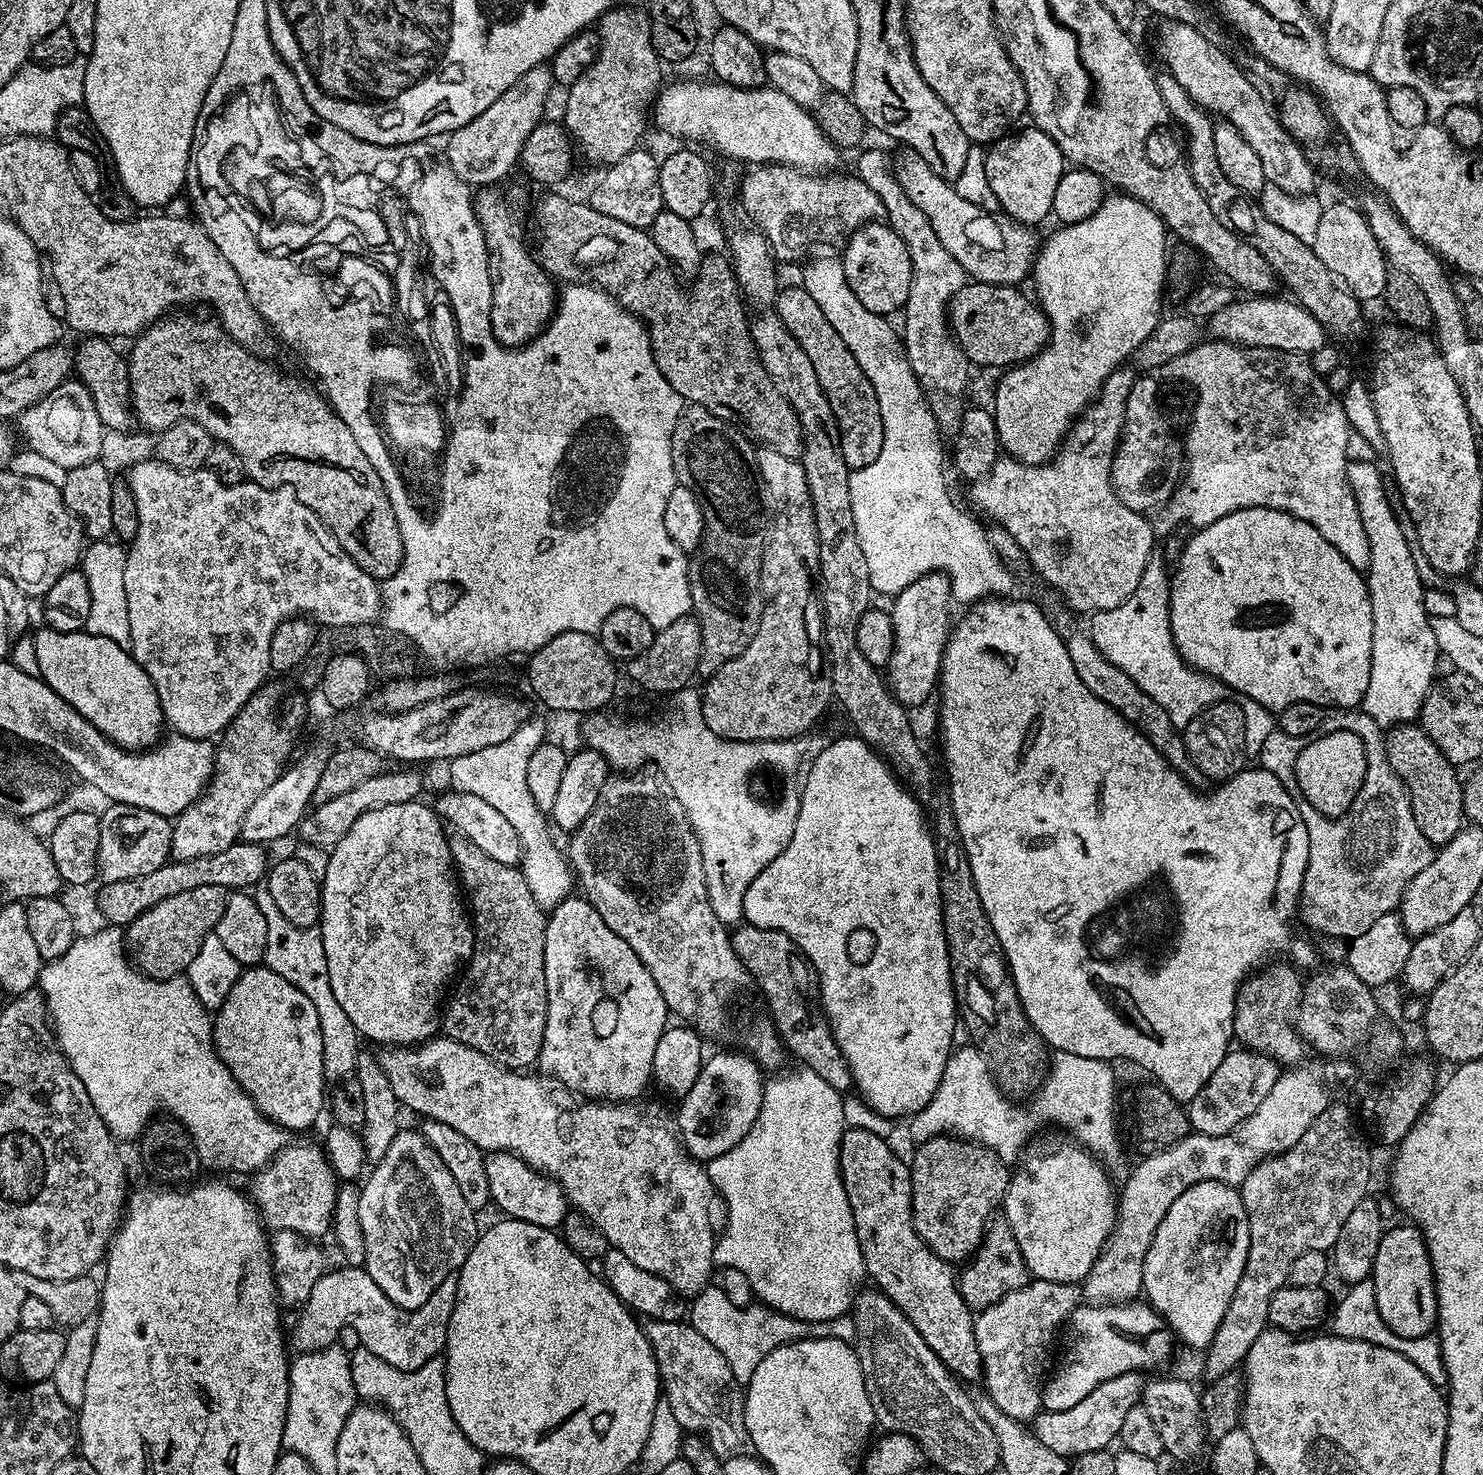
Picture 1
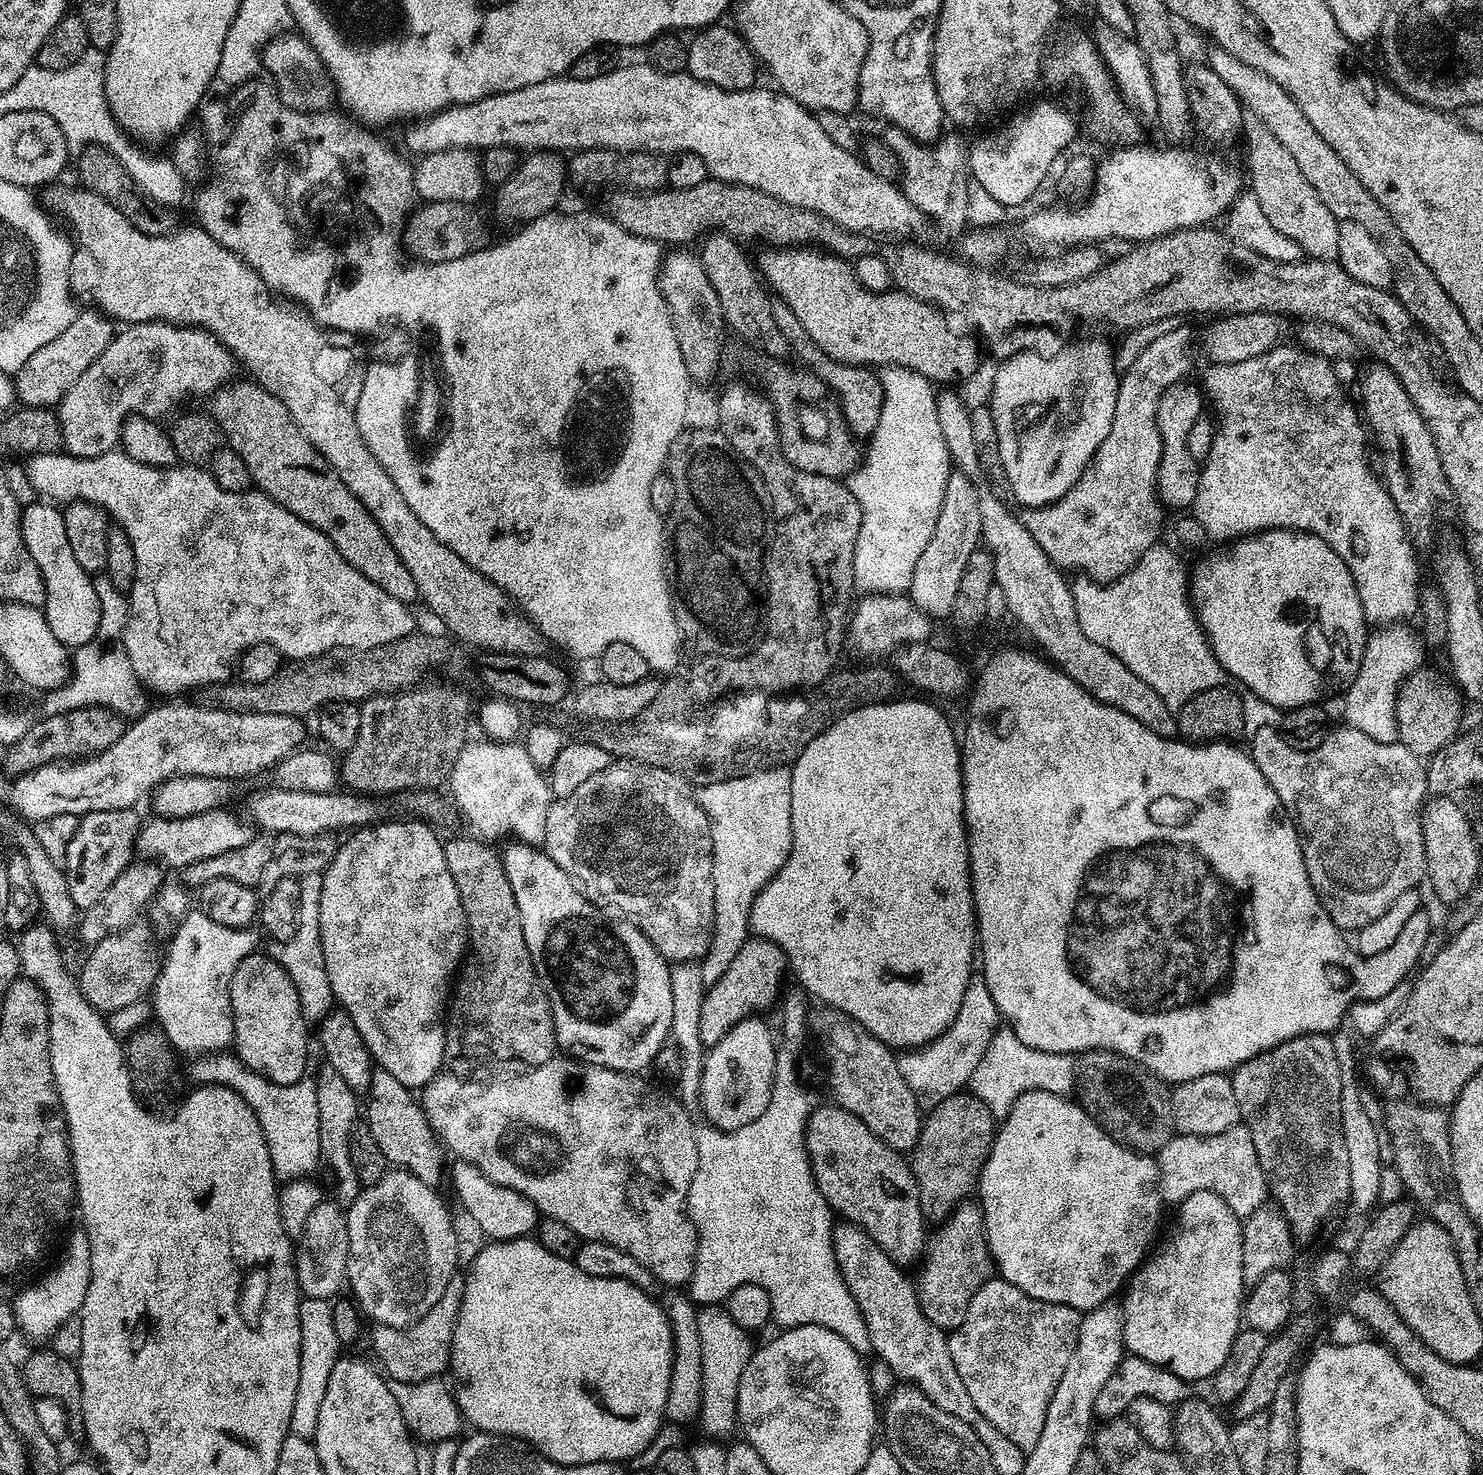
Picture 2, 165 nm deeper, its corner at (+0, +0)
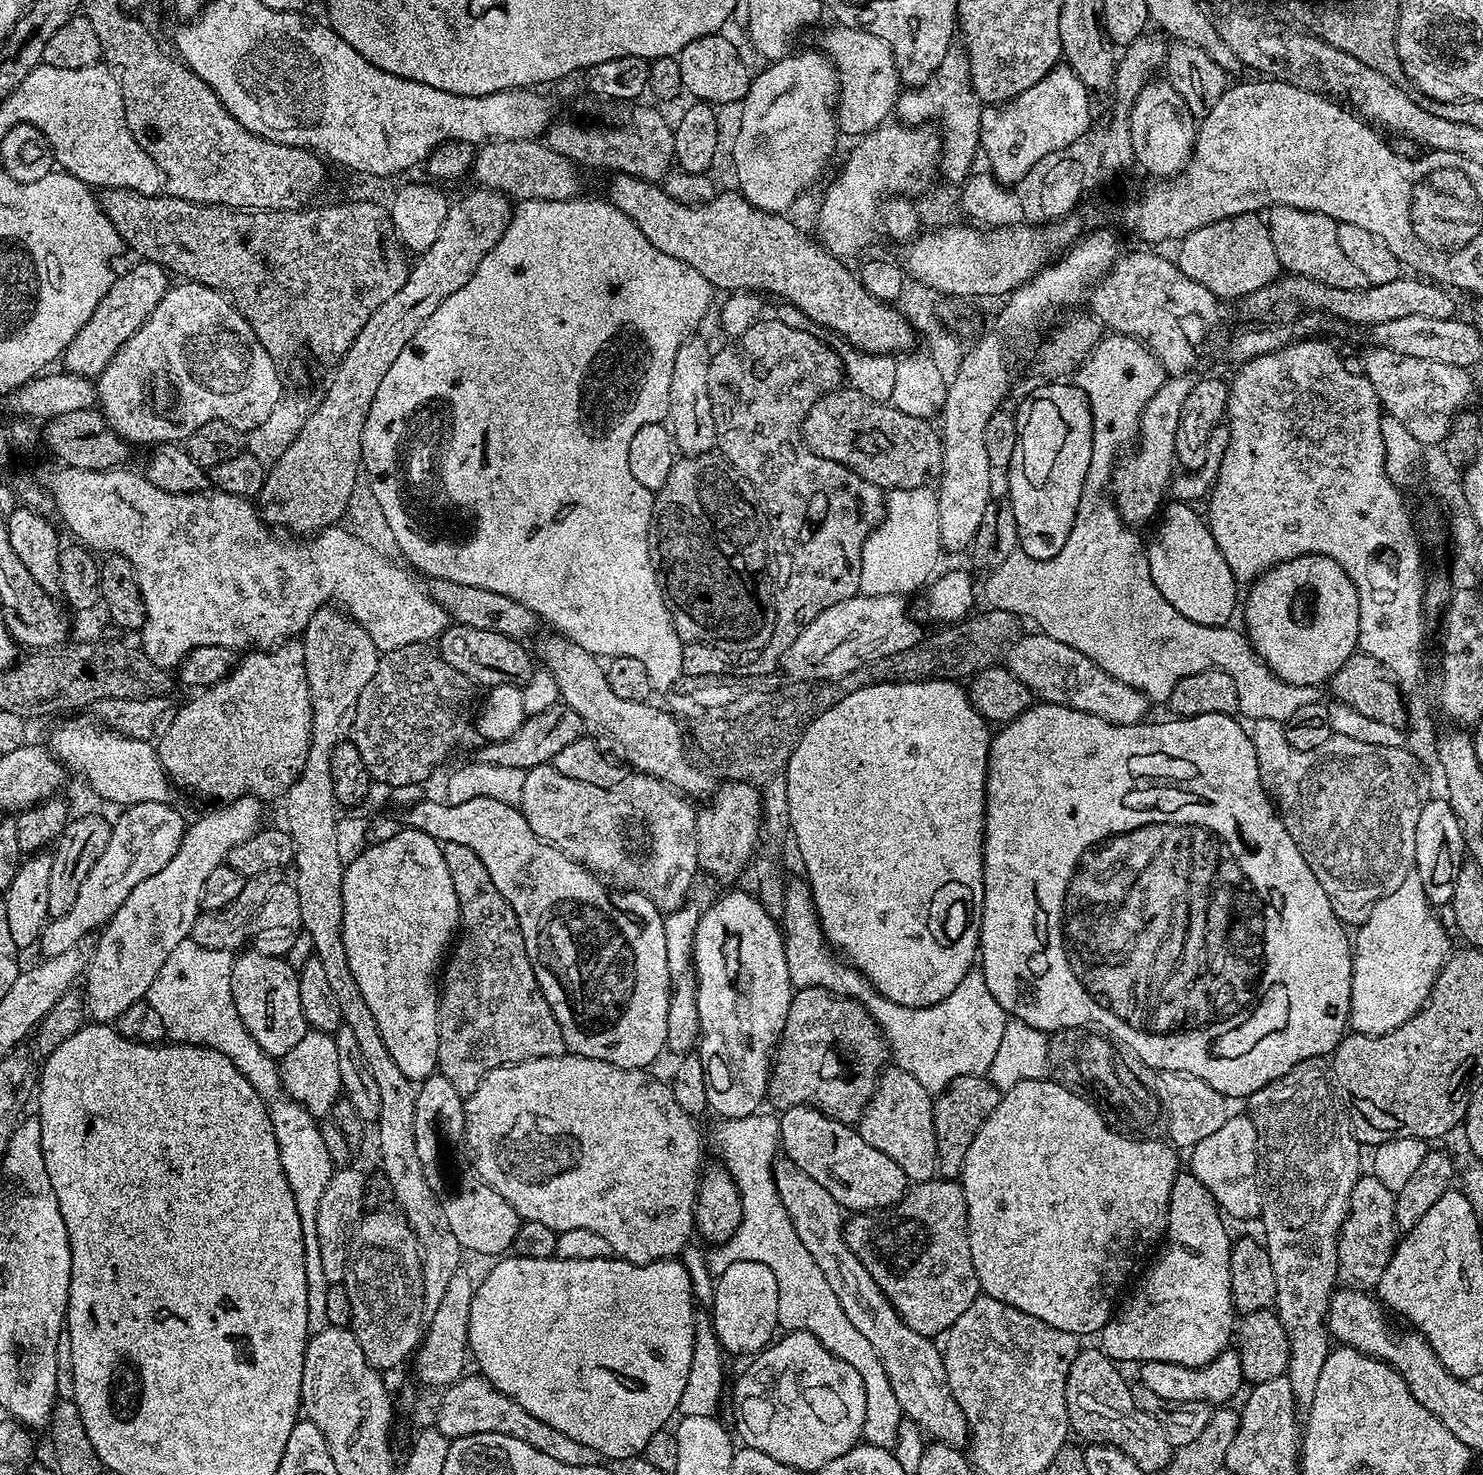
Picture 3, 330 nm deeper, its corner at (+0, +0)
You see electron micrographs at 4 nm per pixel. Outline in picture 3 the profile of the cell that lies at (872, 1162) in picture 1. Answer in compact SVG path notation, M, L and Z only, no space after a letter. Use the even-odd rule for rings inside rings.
M796 1104L793 1108L785 1108L779 1113L780 1122L780 1148L783 1155L791 1160L798 1170L810 1174L814 1182L819 1182L825 1190L830 1190L830 1198L840 1203L841 1208L852 1214L867 1214L877 1210L888 1210L896 1205L904 1193L909 1191L910 1181L902 1169L882 1154L882 1150L874 1150L866 1138L853 1125L843 1124L818 1110L808 1108L804 1104Z

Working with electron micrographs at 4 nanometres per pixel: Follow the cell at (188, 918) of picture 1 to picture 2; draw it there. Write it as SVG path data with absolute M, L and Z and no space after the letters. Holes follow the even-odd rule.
M133 922L120 932L102 938L102 942L91 945L84 965L78 971L78 983L86 1002L101 1014L139 1004L151 993L160 973L161 961L152 960L152 932L147 923Z

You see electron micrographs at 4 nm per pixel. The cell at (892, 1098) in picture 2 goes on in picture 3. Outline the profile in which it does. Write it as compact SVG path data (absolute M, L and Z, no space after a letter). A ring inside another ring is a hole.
M885 1067L876 1079L872 1100L860 1113L858 1131L874 1150L882 1150L891 1158L910 1182L931 1180L937 1175L936 1139L932 1117L933 1097L906 1070Z

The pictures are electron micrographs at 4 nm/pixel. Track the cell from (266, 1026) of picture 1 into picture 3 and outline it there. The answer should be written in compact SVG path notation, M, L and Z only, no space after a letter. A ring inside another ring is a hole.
M255 950L241 951L232 962L230 990L234 994L234 1006L238 1006L238 1018L242 1018L256 1048L266 1055L283 1058L310 1030L302 1014L302 1001L298 998L297 969L285 957Z

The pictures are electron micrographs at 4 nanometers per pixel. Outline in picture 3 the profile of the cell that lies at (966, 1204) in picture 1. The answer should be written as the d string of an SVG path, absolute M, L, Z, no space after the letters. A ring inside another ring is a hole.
M987 1075L963 1076L954 1078L933 1099L932 1117L934 1118L934 1138L936 1139L936 1167L939 1175L945 1180L956 1180L962 1166L966 1162L966 1150L970 1150L970 1142L974 1142L974 1134L994 1114L994 1106L998 1106L1001 1089L994 1087Z

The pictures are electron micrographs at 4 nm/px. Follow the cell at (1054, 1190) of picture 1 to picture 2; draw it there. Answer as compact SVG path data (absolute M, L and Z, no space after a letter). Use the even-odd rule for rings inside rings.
M1057 1092L1022 1094L1014 1102L1008 1115L1003 1117L1002 1123L996 1129L996 1135L992 1137L992 1148L988 1151L986 1162L980 1168L978 1203L984 1212L984 1237L988 1240L988 1251L999 1279L1018 1286L1018 1290L1030 1294L1030 1298L1038 1298L1042 1302L1058 1302L1062 1306L1078 1310L1081 1314L1092 1312L1098 1306L1109 1303L1115 1297L1112 1295L1116 1291L1117 1293L1121 1291L1125 1281L1149 1255L1153 1247L1152 1235L1159 1230L1160 1215L1166 1211L1160 1193L1160 1168L1156 1164L1156 1156L1135 1152L1132 1148L1122 1146L1110 1133L1105 1132L1075 1099L1060 1096Z

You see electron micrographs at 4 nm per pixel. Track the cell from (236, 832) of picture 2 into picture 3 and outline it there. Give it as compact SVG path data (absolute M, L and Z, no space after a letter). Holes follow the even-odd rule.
M138 802L129 804L124 812L111 825L112 833L102 856L94 862L93 868L80 880L74 904L61 917L49 919L40 931L38 949L40 956L47 958L66 954L66 950L77 947L80 939L91 928L103 929L112 919L112 915L126 902L130 890L138 886L138 882L146 882L150 874L158 874L174 854L178 854L180 843L184 837L186 819L171 803Z

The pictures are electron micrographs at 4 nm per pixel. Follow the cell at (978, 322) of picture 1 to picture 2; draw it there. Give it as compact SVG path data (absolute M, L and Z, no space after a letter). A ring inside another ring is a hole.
M768 246L763 250L765 252L754 260L763 283L779 299L784 300L794 314L798 314L802 326L806 326L806 334L810 334L823 352L830 354L830 358L843 364L861 366L897 364L922 374L937 385L944 384L940 386L956 386L959 380L968 380L979 370L982 348L977 337L972 334L959 336L951 332L948 329L949 317L934 305L899 290L866 290L866 286L858 282L855 267L849 261L819 246Z

